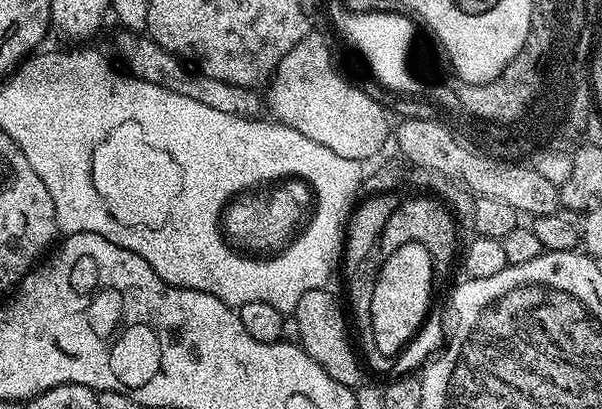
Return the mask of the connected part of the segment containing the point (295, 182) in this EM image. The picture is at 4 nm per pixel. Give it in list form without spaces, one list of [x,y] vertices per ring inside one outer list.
[[[275,175],[238,186],[219,206],[215,218],[218,241],[223,243],[225,250],[231,251],[232,256],[239,256],[248,265],[274,265],[309,234],[308,228],[320,208],[316,192],[316,185],[301,175]]]

